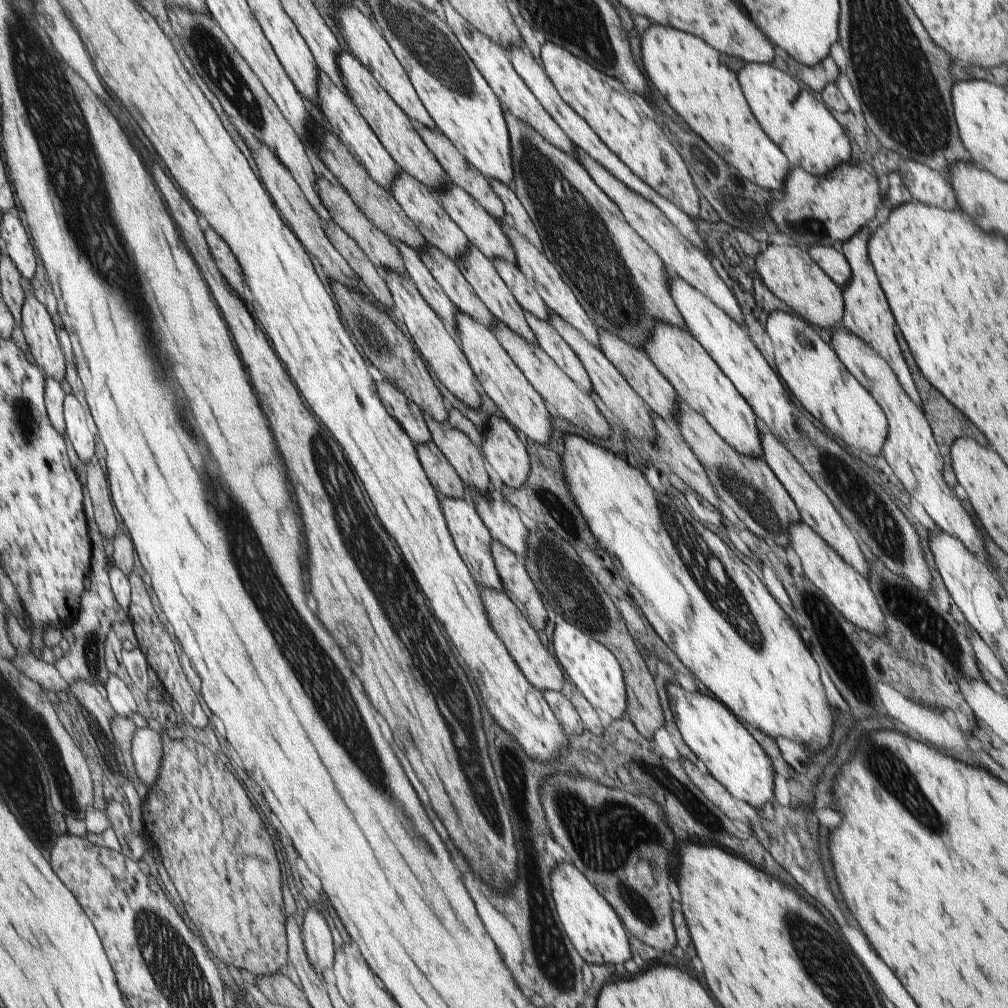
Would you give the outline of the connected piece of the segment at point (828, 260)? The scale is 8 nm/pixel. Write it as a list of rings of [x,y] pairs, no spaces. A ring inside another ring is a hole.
[[[816,244],[814,248],[807,251],[812,260],[828,274],[828,278],[836,284],[836,286],[848,285],[852,276],[851,267],[846,260],[846,256],[837,250],[834,246],[824,246],[824,244]]]

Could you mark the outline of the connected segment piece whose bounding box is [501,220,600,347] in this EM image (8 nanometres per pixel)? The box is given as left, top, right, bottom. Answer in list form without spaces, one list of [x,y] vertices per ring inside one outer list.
[[[502,220],[501,226],[505,228],[505,232],[510,238],[510,244],[512,244],[514,248],[517,268],[532,282],[534,288],[536,288],[536,291],[540,294],[546,306],[548,306],[549,311],[552,312],[552,314],[558,314],[562,320],[566,320],[570,326],[574,326],[588,342],[594,343],[594,346],[599,347],[600,334],[598,334],[598,327],[589,317],[589,314],[586,314],[586,311],[582,308],[576,296],[574,296],[574,292],[566,285],[562,276],[558,274],[558,270],[550,264],[550,260],[546,258],[544,252],[534,248],[520,232],[514,230],[512,226],[503,223]]]

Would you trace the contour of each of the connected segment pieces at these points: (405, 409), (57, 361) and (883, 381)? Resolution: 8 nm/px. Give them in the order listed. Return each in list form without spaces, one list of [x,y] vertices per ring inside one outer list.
[[[388,379],[380,381],[376,386],[384,408],[398,421],[414,444],[426,444],[433,440],[423,417],[424,410],[416,401],[404,395],[402,390]]]
[[[34,293],[26,296],[22,314],[23,331],[37,364],[47,376],[64,382],[70,365],[50,310]]]
[[[840,327],[833,333],[832,343],[832,348],[840,358],[840,362],[874,396],[874,400],[884,410],[889,432],[882,452],[903,488],[910,497],[924,507],[930,518],[943,532],[958,538],[972,554],[982,554],[984,558],[990,558],[972,516],[964,510],[962,502],[952,494],[952,488],[944,482],[943,459],[938,452],[938,444],[932,436],[932,430],[924,412],[910,399],[909,394],[906,394],[905,388],[901,382],[898,382],[897,374],[894,374],[886,360],[882,359],[882,356],[877,354],[868,343],[844,327]]]

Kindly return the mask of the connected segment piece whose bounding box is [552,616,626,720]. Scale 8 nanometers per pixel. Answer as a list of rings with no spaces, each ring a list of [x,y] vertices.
[[[558,616],[556,630],[554,630],[554,654],[558,662],[565,667],[566,674],[585,698],[586,701],[598,712],[608,714],[614,720],[619,720],[626,710],[626,688],[624,688],[623,671],[616,660],[616,656],[602,646],[602,642],[580,630],[568,621],[568,618]]]

